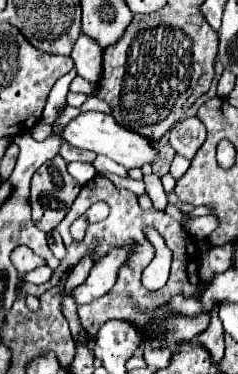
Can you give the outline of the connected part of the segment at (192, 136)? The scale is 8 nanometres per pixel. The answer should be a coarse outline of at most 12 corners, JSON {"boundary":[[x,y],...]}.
{"boundary":[[196,115],[180,119],[170,145],[192,159],[206,141],[206,127]]}

